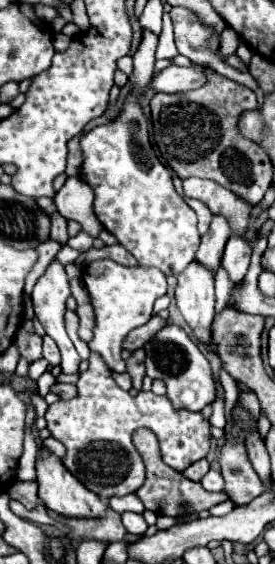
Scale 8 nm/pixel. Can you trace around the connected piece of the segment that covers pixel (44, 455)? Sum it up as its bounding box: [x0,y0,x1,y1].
[35,446,107,518]

